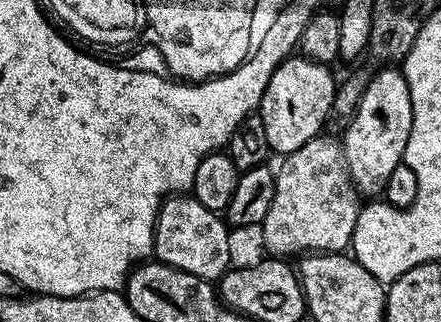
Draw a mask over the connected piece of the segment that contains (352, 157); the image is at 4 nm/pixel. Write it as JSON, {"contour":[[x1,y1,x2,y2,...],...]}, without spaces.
{"contour":[[381,67,370,76,367,87,363,91,363,99,359,99,359,107,349,124,343,130,343,144,346,153,346,161,349,167,350,179,358,194,366,193,369,199,376,195,384,194,387,187,387,179,391,179,391,171,395,171,397,165,402,164,407,139,411,135,411,91,407,87,407,79,404,72,397,67]]}

